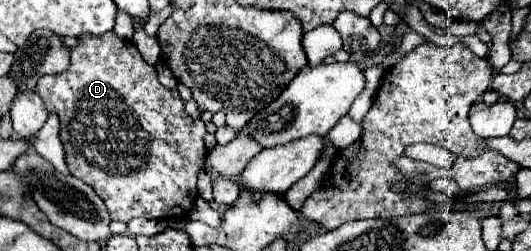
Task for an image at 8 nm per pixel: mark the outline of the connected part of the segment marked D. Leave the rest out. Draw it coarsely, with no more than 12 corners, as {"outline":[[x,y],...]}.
{"outline":[[79,37],[37,93],[113,221],[175,221],[201,119],[131,41]]}

